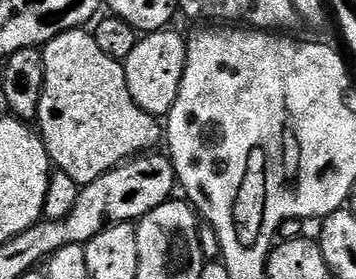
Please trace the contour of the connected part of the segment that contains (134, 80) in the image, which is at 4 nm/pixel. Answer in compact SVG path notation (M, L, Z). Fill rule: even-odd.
M161 30L141 35L134 50L123 60L126 86L134 102L157 118L167 117L180 93L188 57L187 39L173 30Z

